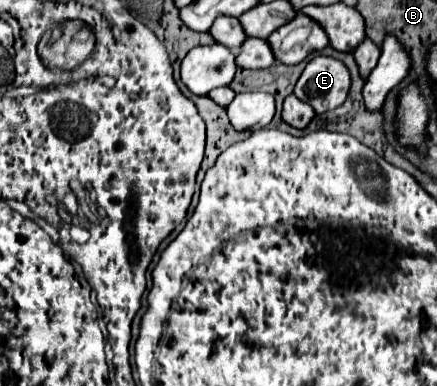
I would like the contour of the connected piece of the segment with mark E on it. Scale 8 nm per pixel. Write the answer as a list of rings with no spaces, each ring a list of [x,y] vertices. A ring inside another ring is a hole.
[[[316,55],[302,71],[294,95],[314,107],[318,115],[340,107],[350,89],[350,73],[342,61]]]

